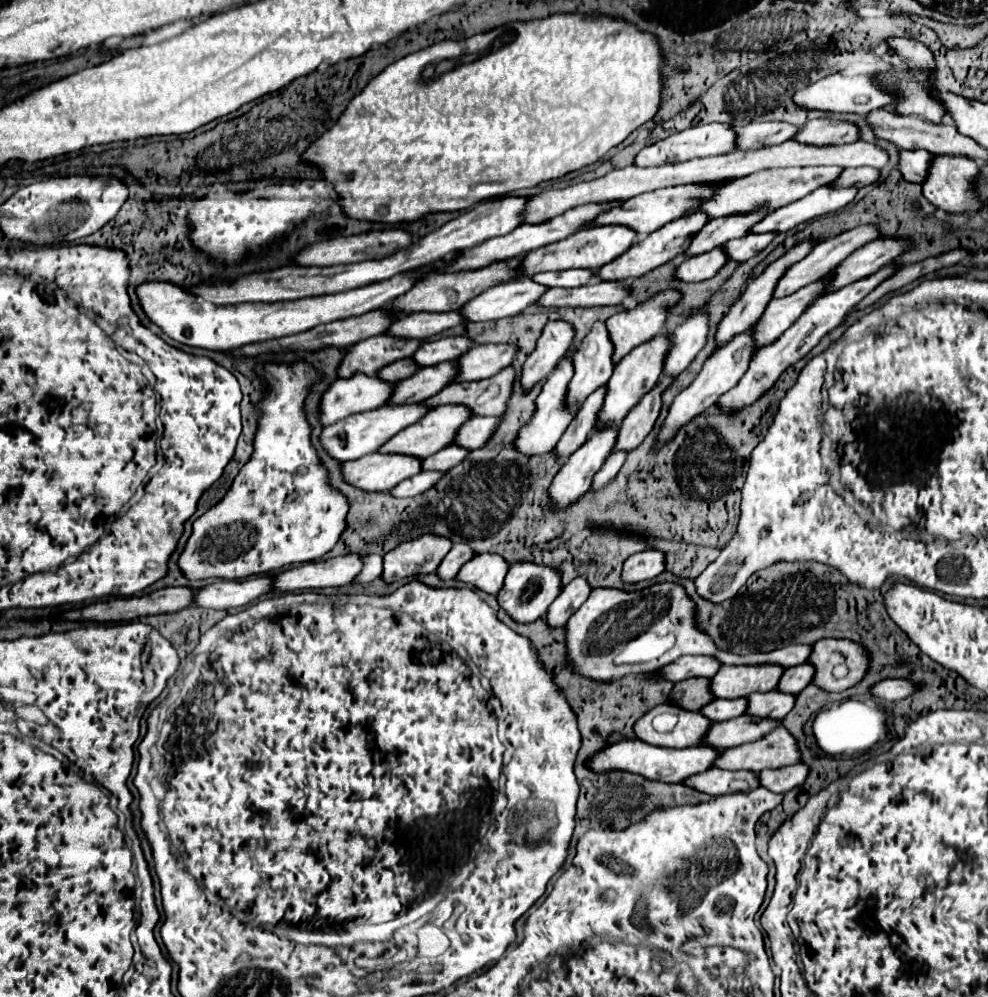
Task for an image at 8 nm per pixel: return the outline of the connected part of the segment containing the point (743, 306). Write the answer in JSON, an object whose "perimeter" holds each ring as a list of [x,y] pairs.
{"perimeter":[[[814,243],[796,245],[792,253],[786,253],[784,257],[780,257],[780,261],[774,261],[772,265],[768,265],[768,269],[760,277],[756,277],[756,281],[748,283],[740,299],[730,307],[730,311],[718,323],[718,331],[714,335],[716,349],[730,343],[736,335],[752,329],[752,325],[756,323],[756,317],[760,317],[760,313],[764,311],[764,305],[768,305],[768,301],[772,299],[772,287],[776,287],[776,279],[780,279],[780,273],[784,273],[788,265],[804,259],[808,251],[812,251],[812,247]]]}

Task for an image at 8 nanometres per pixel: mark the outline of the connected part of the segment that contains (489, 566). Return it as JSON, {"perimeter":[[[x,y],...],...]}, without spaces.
{"perimeter":[[[482,555],[482,557],[470,559],[460,569],[456,579],[468,587],[476,587],[484,593],[496,595],[504,585],[506,573],[508,573],[508,567],[504,565],[504,559],[500,555]]]}

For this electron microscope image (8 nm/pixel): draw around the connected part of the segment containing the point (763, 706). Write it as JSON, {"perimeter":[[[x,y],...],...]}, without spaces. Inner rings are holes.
{"perimeter":[[[752,693],[748,695],[748,707],[746,715],[750,717],[760,717],[760,719],[774,719],[782,721],[786,713],[794,705],[794,695],[784,695],[784,693]]]}

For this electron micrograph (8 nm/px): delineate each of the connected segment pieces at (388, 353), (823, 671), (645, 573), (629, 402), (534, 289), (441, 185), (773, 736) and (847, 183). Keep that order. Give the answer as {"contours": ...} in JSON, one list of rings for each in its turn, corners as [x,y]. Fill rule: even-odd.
{"contours":[[[[376,335],[376,337],[364,339],[348,349],[346,357],[338,367],[338,377],[348,379],[354,373],[364,373],[374,377],[382,367],[398,359],[412,357],[418,347],[420,347],[420,341],[416,339],[396,339],[388,335]]],[[[820,639],[812,645],[808,663],[814,667],[812,683],[824,691],[846,691],[854,687],[868,669],[866,651],[848,639]],[[836,667],[846,667],[846,675],[838,677]]],[[[646,549],[624,561],[622,581],[628,585],[636,585],[640,581],[654,579],[662,571],[664,571],[664,555],[656,549]]],[[[662,333],[660,337],[654,337],[652,341],[648,341],[648,345],[636,347],[632,353],[628,353],[628,357],[624,357],[624,361],[620,361],[614,367],[610,381],[606,383],[604,403],[596,417],[596,429],[620,425],[624,421],[624,417],[628,415],[628,411],[648,393],[648,389],[656,387],[658,377],[662,375],[660,361],[664,361],[664,353],[668,353],[668,335],[666,333]]],[[[516,279],[516,281],[500,283],[476,295],[468,303],[464,303],[460,307],[460,315],[466,323],[512,317],[522,313],[528,305],[534,305],[540,293],[544,293],[544,287],[536,285],[534,281]]],[[[552,15],[548,19],[534,19],[526,23],[514,21],[488,33],[474,35],[470,39],[436,43],[388,65],[362,89],[362,93],[358,93],[348,103],[340,119],[302,153],[302,159],[322,171],[324,181],[334,185],[332,197],[340,205],[340,213],[356,221],[398,225],[414,223],[428,213],[464,211],[480,201],[506,197],[512,191],[536,187],[542,181],[554,181],[596,163],[612,147],[622,143],[634,129],[656,115],[656,109],[660,107],[662,63],[664,57],[660,47],[656,45],[656,37],[648,37],[648,33],[636,33],[630,25],[624,25],[624,21],[612,21],[612,17],[608,17],[608,21],[600,21],[600,17],[586,19],[576,15]]],[[[778,725],[768,735],[754,743],[744,743],[732,749],[724,749],[712,767],[718,769],[746,769],[760,773],[762,769],[778,769],[786,765],[794,765],[800,761],[800,751],[796,747],[796,739]]],[[[856,167],[856,169],[844,169],[830,185],[836,187],[866,187],[878,179],[878,169],[868,167]]]]}

